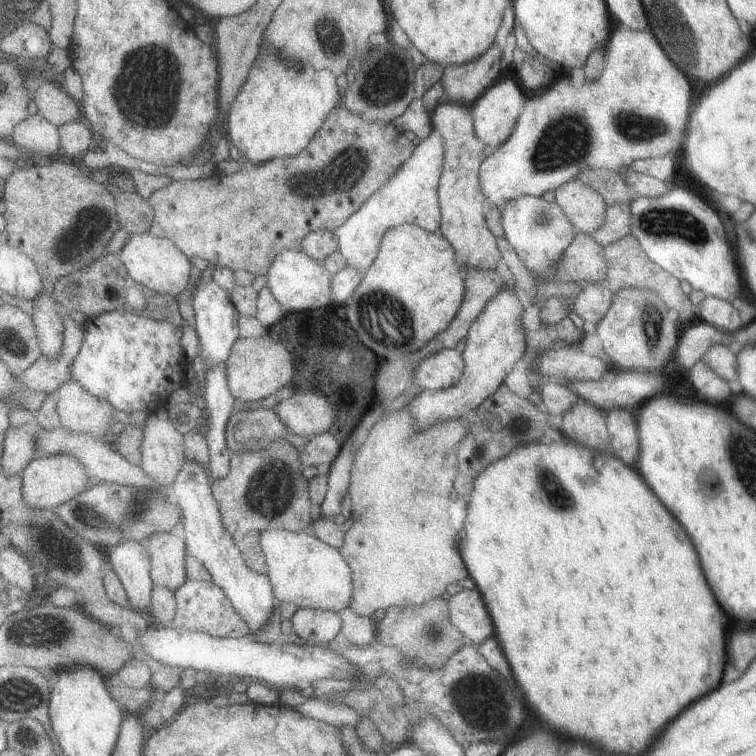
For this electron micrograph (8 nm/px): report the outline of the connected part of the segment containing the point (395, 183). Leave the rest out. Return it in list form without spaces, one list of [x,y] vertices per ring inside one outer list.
[[[433,132],[429,138],[417,142],[415,156],[399,168],[399,172],[387,180],[387,184],[381,186],[381,190],[363,204],[363,208],[347,220],[335,234],[341,244],[341,254],[349,262],[351,268],[367,270],[375,260],[379,260],[383,240],[387,238],[387,232],[391,228],[399,226],[419,226],[427,232],[439,232],[443,228],[443,206],[441,206],[441,180],[445,172],[445,160],[447,160],[447,144],[441,132]]]

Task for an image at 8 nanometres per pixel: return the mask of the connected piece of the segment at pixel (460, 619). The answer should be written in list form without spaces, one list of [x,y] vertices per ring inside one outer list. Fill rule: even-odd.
[[[477,588],[463,590],[455,594],[451,600],[451,618],[453,624],[469,636],[469,642],[475,646],[481,646],[489,638],[497,636],[497,626],[493,616],[489,614],[485,600]]]

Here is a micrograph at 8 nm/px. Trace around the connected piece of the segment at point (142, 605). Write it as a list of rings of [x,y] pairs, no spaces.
[[[123,542],[121,546],[109,550],[111,564],[129,594],[131,608],[137,612],[151,612],[151,592],[155,580],[151,578],[151,558],[141,542]]]

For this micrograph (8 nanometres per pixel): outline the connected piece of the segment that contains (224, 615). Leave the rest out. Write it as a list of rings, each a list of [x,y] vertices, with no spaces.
[[[189,580],[185,586],[177,590],[177,602],[179,602],[179,610],[171,624],[171,628],[175,630],[187,628],[193,632],[207,632],[215,638],[231,638],[231,640],[241,640],[243,636],[251,634],[251,626],[245,624],[245,618],[239,614],[233,600],[213,580],[211,582],[191,582]]]

